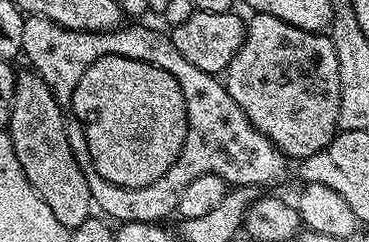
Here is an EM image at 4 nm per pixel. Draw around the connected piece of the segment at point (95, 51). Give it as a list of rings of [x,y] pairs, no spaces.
[[[28,16],[22,26],[23,59],[32,63],[29,64],[31,71],[37,72],[44,79],[58,101],[71,101],[82,74],[104,55],[125,56],[161,67],[177,79],[178,86],[185,94],[188,133],[181,153],[172,168],[166,170],[156,182],[142,189],[123,188],[102,178],[91,161],[82,125],[77,122],[68,124],[70,150],[74,150],[74,158],[78,158],[82,174],[86,174],[86,186],[90,186],[93,205],[99,211],[101,208],[105,212],[101,213],[109,221],[120,224],[158,224],[167,221],[167,216],[176,212],[186,186],[190,186],[194,178],[202,178],[202,174],[218,174],[218,178],[222,178],[229,186],[253,186],[257,190],[263,189],[262,186],[268,188],[271,184],[280,184],[288,174],[290,176],[289,161],[284,153],[277,150],[270,138],[263,136],[252,125],[242,106],[230,98],[228,89],[213,73],[198,70],[198,66],[186,62],[186,58],[178,54],[178,46],[174,46],[167,31],[155,32],[152,28],[143,28],[140,25],[143,23],[133,24],[136,24],[133,28],[121,26],[111,32],[75,32],[50,22],[44,16]]]

